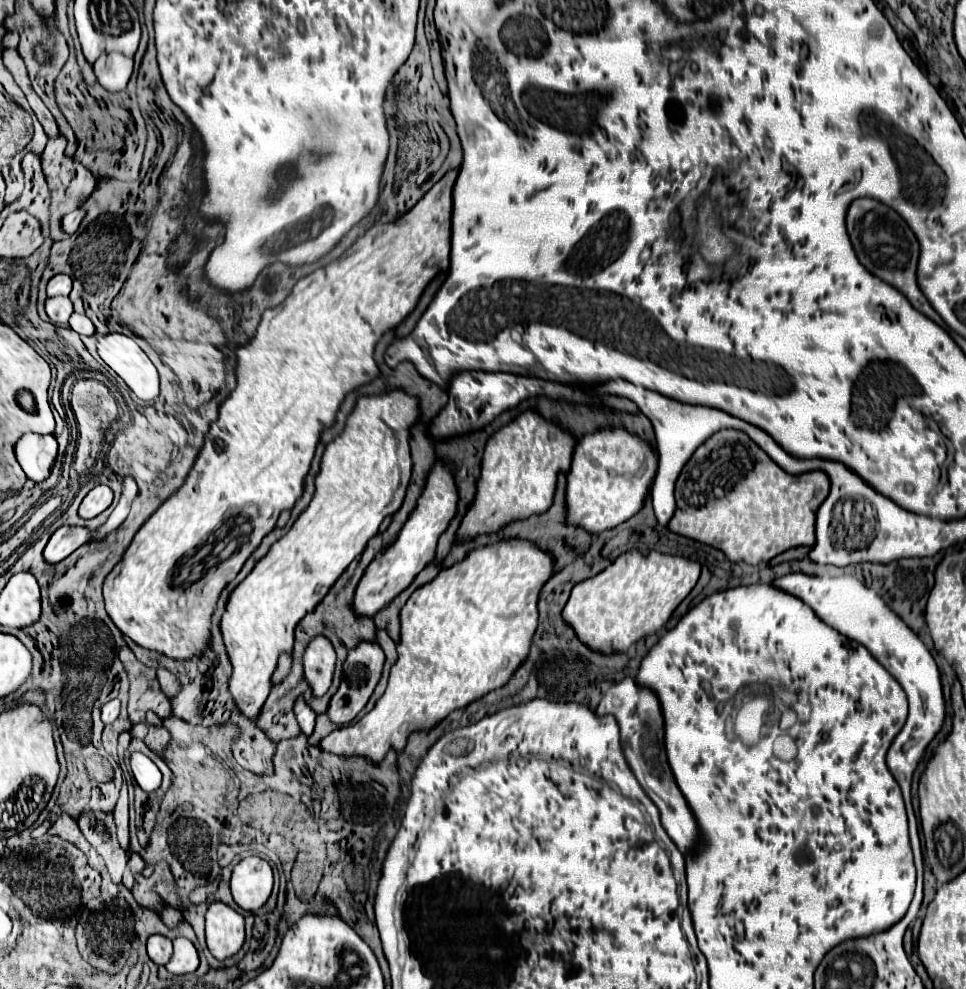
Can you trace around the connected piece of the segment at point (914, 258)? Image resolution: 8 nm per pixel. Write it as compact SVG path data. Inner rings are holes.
M855 199L847 211L847 231L849 231L849 237L851 237L851 243L855 247L855 253L861 261L861 265L865 269L869 269L873 275L877 275L879 279L887 281L889 285L901 289L901 293L911 301L911 305L921 311L923 315L927 315L929 319L933 319L937 325L941 325L943 329L947 329L945 321L937 315L937 311L929 305L927 297L921 293L919 285L917 285L917 261L919 261L919 241L917 237L913 235L911 227L903 221L903 217L893 211L891 207L887 207L885 203L881 201L875 201L875 199ZM871 219L871 225L869 229L865 231L865 237L863 237L863 221L869 221Z

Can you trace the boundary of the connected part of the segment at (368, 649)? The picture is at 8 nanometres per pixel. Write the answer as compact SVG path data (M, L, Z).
M361 641L361 645L355 645L353 649L349 649L347 659L343 663L343 677L341 677L341 685L335 691L335 695L329 701L329 719L337 725L349 725L355 715L367 705L369 697L373 695L373 689L377 687L379 679L381 679L381 669L385 663L385 653L383 649L377 645L377 641Z

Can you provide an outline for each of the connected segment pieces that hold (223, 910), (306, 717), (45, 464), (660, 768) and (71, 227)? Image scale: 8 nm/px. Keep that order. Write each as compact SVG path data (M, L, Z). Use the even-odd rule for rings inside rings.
M213 901L207 909L207 947L217 961L225 961L239 953L245 941L245 919L221 901Z
M299 697L295 701L295 715L299 721L299 727L305 735L311 735L311 707L307 705L307 701L303 697Z
M23 433L21 439L17 439L17 447L15 447L15 457L17 463L21 465L23 473L27 475L27 479L31 479L33 483L41 483L49 477L53 461L57 455L57 439L53 435L39 435L39 433Z
M625 677L621 683L613 685L609 693L603 697L599 707L595 709L597 715L613 715L619 723L619 737L621 737L621 749L625 753L625 761L629 769L633 769L639 785L645 789L647 797L657 805L661 813L661 825L665 825L665 831L673 839L673 843L681 849L681 853L689 853L697 845L699 827L695 823L695 817L681 795L673 773L667 763L665 755L665 743L663 743L663 715L659 701L653 691L641 689L633 677Z
M75 209L75 211L67 213L67 215L63 217L63 221L61 221L63 231L65 231L67 235L73 235L73 233L77 231L77 227L79 227L79 223L81 223L81 219L83 219L83 217L85 217L83 209Z

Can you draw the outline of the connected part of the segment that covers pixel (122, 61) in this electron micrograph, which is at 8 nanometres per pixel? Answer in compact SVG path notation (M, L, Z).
M103 53L93 63L93 73L97 77L97 83L109 91L119 93L125 89L131 73L133 73L133 59L121 55L121 53Z

